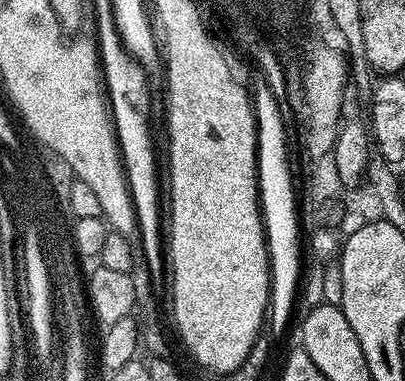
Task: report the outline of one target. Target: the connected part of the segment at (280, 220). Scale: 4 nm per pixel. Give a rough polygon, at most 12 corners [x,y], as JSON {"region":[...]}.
{"region":[[249,75],[256,180],[271,267],[267,327],[287,325],[299,279],[299,213],[287,123]]}

